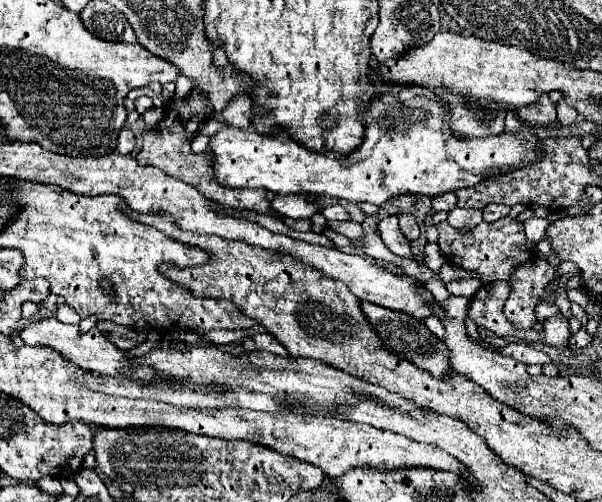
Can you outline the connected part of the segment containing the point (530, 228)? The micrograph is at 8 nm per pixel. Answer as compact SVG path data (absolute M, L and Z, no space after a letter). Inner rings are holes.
M565 210L555 212L555 214L551 214L549 218L527 218L527 220L523 222L523 226L525 226L525 234L527 234L527 240L531 240L533 244L537 244L537 242L545 236L547 226L549 226L551 222L563 218L563 216L567 216Z

